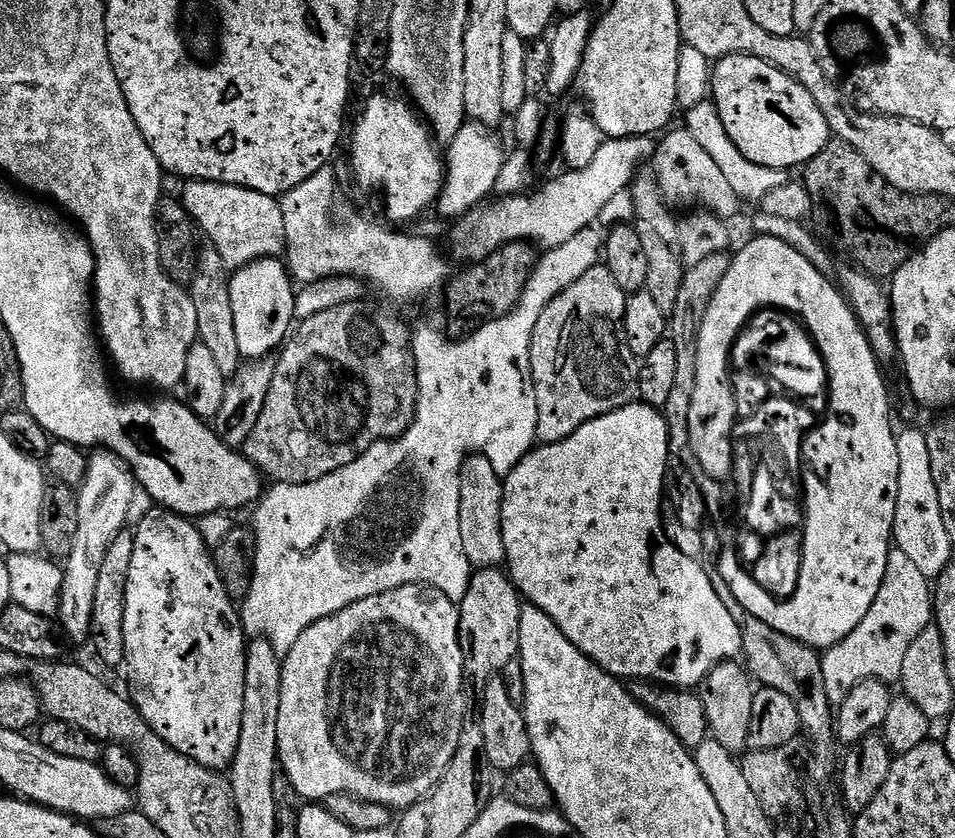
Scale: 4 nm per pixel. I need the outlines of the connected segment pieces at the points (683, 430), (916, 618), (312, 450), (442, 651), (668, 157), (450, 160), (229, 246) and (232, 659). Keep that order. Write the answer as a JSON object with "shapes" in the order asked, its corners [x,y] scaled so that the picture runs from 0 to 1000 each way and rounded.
{"shapes":[[[[752,301],[743,303],[741,308],[735,308],[735,313],[721,315],[717,319],[714,341],[710,341],[710,365],[702,375],[702,405],[706,408],[706,418],[710,418],[710,427],[706,432],[706,461],[702,464],[702,476],[693,488],[695,502],[699,510],[699,533],[705,541],[719,541],[723,536],[723,480],[727,480],[727,461],[731,457],[731,403],[733,402],[733,390],[739,379],[739,370],[743,370],[743,360],[756,341],[756,332],[760,332],[760,322],[764,322],[766,305],[762,301]]],[[[935,653],[928,666],[928,685],[924,699],[919,699],[919,714],[907,732],[907,737],[861,783],[861,809],[865,809],[865,828],[872,842],[886,838],[886,828],[898,819],[898,814],[921,811],[934,819],[945,804],[945,789],[949,776],[965,752],[970,752],[978,740],[978,702],[974,691],[960,679],[940,653]]],[[[376,357],[362,360],[358,365],[350,365],[350,370],[337,370],[337,375],[329,375],[329,379],[313,383],[312,390],[305,397],[304,405],[296,412],[289,430],[287,456],[283,456],[283,470],[279,470],[279,484],[274,484],[274,494],[270,499],[270,508],[258,523],[253,542],[282,574],[290,578],[324,578],[333,570],[341,570],[341,566],[350,566],[358,561],[358,556],[366,556],[387,532],[401,525],[418,525],[436,499],[436,476],[438,475],[438,451],[436,433],[431,426],[431,396],[415,377],[406,372],[393,372],[385,363]]],[[[430,697],[429,699],[414,702],[404,709],[396,709],[392,714],[379,714],[379,718],[371,718],[366,723],[362,723],[362,728],[354,728],[354,733],[329,742],[329,747],[320,751],[316,761],[312,761],[312,766],[308,766],[308,771],[302,777],[302,782],[296,784],[293,798],[295,800],[295,842],[291,846],[291,900],[293,901],[291,912],[296,925],[301,926],[310,946],[314,949],[315,956],[339,957],[353,950],[372,950],[374,956],[381,958],[382,955],[385,958],[382,961],[397,962],[399,965],[415,967],[416,964],[416,967],[422,967],[432,964],[438,956],[449,950],[453,940],[461,934],[462,928],[467,924],[471,909],[475,909],[475,900],[480,895],[480,881],[484,881],[484,871],[492,851],[490,851],[490,831],[486,827],[488,813],[486,809],[486,777],[482,770],[482,727],[479,717],[467,714],[467,709],[463,709],[463,704],[450,702],[446,697]]],[[[719,154],[705,155],[698,156],[692,163],[693,169],[686,173],[681,192],[682,209],[695,239],[705,247],[716,246],[724,249],[732,246],[745,251],[747,257],[759,265],[765,264],[764,260],[773,253],[775,232],[765,226],[764,217],[757,210],[756,203],[749,197]]],[[[488,146],[484,155],[468,173],[467,199],[465,203],[465,222],[459,235],[459,248],[465,258],[481,260],[496,248],[502,248],[519,229],[521,208],[526,208],[526,200],[530,190],[530,178],[524,173],[520,159],[508,148]]],[[[199,215],[192,222],[193,249],[201,259],[202,268],[218,280],[217,290],[226,296],[240,322],[267,310],[289,308],[297,301],[297,266],[290,235],[219,215]]],[[[160,609],[149,618],[147,625],[141,626],[140,667],[136,669],[136,690],[132,699],[132,737],[130,739],[130,755],[132,757],[132,780],[130,792],[134,797],[134,821],[138,841],[149,852],[149,857],[186,900],[207,909],[212,914],[223,919],[242,918],[243,906],[249,895],[249,876],[253,876],[253,838],[258,828],[258,780],[260,768],[253,743],[252,732],[248,722],[237,709],[237,699],[232,699],[232,690],[222,669],[222,659],[208,629],[200,619],[187,616],[184,611],[175,609]]]]}

